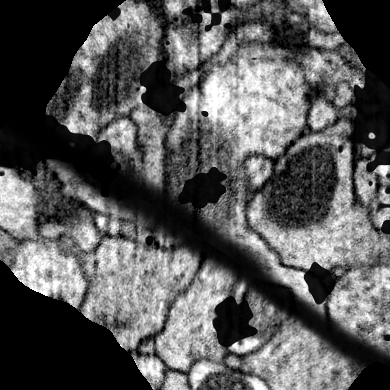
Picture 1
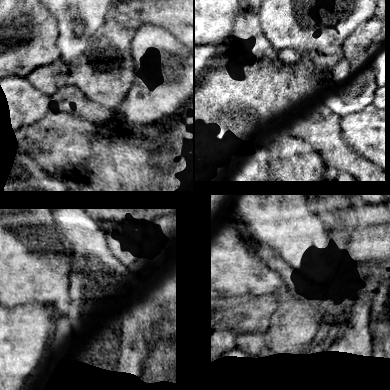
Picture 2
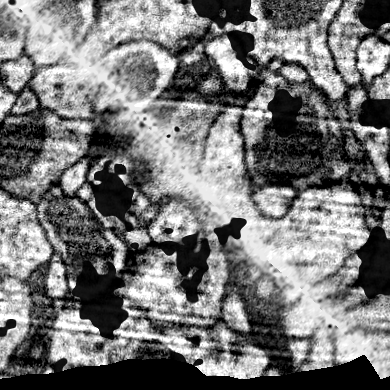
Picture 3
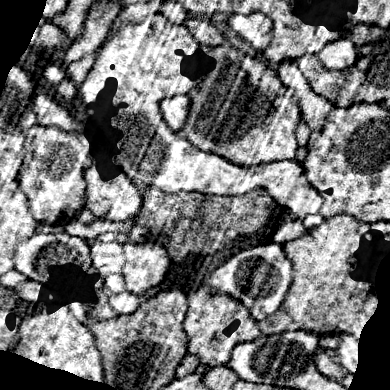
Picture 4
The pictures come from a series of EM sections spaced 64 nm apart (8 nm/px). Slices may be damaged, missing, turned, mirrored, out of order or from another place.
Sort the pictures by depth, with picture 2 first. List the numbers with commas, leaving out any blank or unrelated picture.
2, 3, 4, 1

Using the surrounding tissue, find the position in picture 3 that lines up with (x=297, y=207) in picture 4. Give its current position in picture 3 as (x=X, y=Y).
(x=217, y=54)

